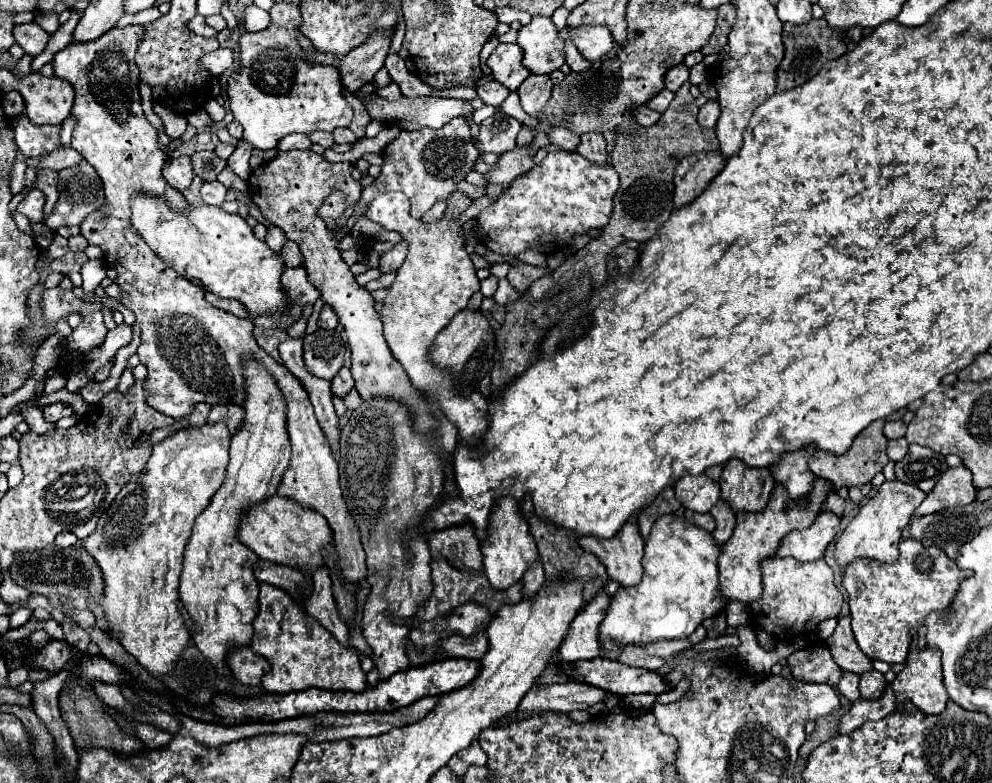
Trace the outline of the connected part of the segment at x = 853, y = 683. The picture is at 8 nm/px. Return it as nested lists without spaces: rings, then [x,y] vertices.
[[[844,672],[844,676],[840,678],[838,682],[838,690],[850,700],[858,700],[860,698],[860,692],[858,692],[858,682],[860,682],[860,676],[854,674],[854,672]]]

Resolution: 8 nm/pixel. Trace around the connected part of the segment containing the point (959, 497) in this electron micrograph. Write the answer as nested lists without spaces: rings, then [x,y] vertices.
[[[966,466],[948,468],[944,476],[936,482],[934,490],[916,508],[914,516],[936,514],[952,506],[966,506],[976,500],[976,488],[972,484],[972,474]]]

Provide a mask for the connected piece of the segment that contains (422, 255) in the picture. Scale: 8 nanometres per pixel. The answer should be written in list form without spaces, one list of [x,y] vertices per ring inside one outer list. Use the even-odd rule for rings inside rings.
[[[388,192],[388,194],[380,194],[376,196],[366,212],[366,218],[384,226],[386,230],[394,230],[402,236],[404,242],[408,242],[408,254],[404,264],[398,268],[396,272],[396,280],[388,290],[388,296],[384,298],[382,310],[380,310],[380,320],[384,324],[384,338],[392,350],[392,356],[404,366],[408,378],[412,380],[412,386],[418,388],[422,394],[432,396],[438,402],[438,408],[444,416],[448,416],[448,420],[456,426],[458,430],[458,440],[462,444],[480,444],[480,438],[484,436],[484,432],[488,430],[488,400],[482,394],[470,394],[470,396],[460,396],[454,388],[452,376],[444,370],[444,368],[436,368],[432,366],[432,362],[428,360],[428,352],[430,346],[436,338],[436,334],[452,320],[452,316],[456,312],[460,312],[470,296],[474,292],[480,290],[480,280],[476,278],[476,268],[468,256],[468,252],[464,250],[464,238],[462,234],[462,224],[460,224],[460,216],[452,216],[452,214],[442,214],[438,220],[432,222],[422,222],[410,216],[410,204],[408,198],[402,192]]]

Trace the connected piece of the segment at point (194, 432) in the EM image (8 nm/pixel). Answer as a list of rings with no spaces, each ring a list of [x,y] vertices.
[[[208,422],[200,428],[184,428],[154,444],[154,452],[146,462],[146,470],[130,478],[130,482],[114,498],[114,504],[100,518],[96,530],[84,540],[84,548],[96,558],[104,572],[106,590],[102,604],[110,622],[110,630],[120,634],[118,642],[152,676],[168,674],[190,640],[190,632],[186,630],[184,618],[178,608],[178,578],[182,572],[184,548],[190,540],[194,520],[210,504],[210,498],[224,482],[228,446],[230,432],[226,424],[220,422]]]

